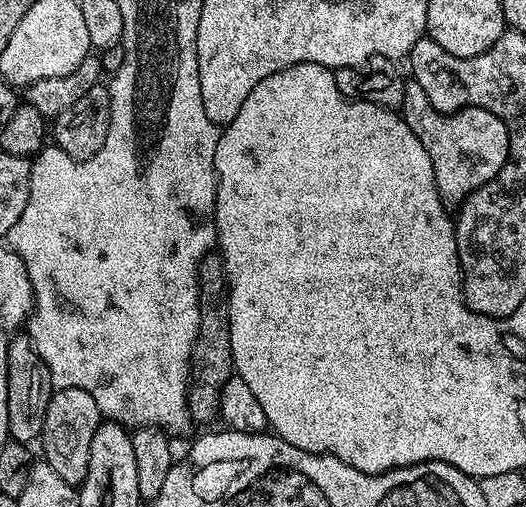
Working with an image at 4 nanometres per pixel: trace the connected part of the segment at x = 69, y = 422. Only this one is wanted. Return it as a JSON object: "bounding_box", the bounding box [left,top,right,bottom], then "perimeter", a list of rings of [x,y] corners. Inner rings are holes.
{"bounding_box":[40,388,99,486],"perimeter":[[[59,388],[51,391],[40,437],[41,455],[52,466],[52,470],[56,470],[60,478],[64,478],[64,482],[75,486],[82,483],[88,470],[88,446],[92,444],[92,434],[98,429],[99,423],[96,398],[92,398],[88,390]]]}

